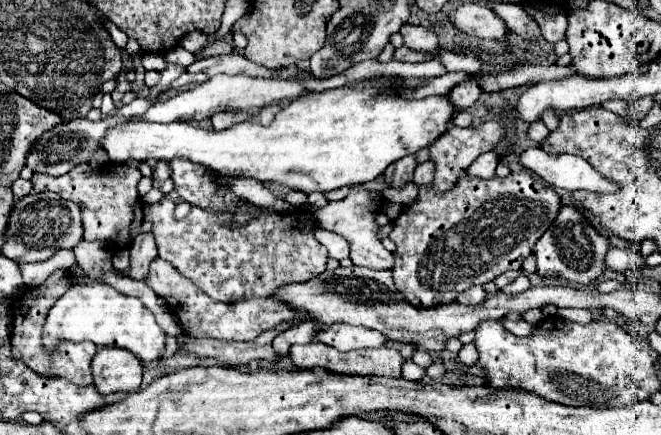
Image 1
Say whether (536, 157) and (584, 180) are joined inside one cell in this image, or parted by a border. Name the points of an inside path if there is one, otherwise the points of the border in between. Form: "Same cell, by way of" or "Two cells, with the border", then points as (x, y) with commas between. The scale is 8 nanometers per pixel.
Same cell, by way of (560, 171)

